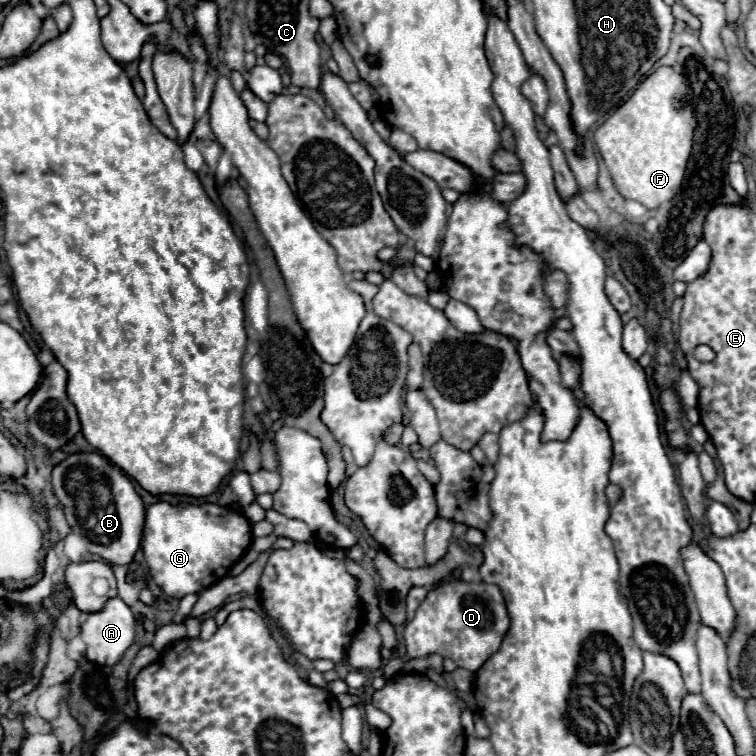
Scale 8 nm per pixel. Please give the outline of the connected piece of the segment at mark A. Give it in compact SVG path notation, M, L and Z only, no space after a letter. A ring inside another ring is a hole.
M118 597L110 599L106 603L104 611L84 615L80 637L86 643L86 659L96 665L116 665L122 659L124 651L132 645L134 629L136 629L136 619L134 619L130 607Z

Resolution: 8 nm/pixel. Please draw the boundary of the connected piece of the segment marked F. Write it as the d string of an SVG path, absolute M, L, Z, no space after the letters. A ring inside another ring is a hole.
M658 67L652 75L648 75L638 89L632 93L632 97L620 105L594 133L594 141L598 145L598 151L614 179L616 189L622 197L634 199L642 203L648 209L656 209L664 201L670 201L682 187L686 165L692 153L692 137L694 137L694 109L688 95L688 87L682 81L682 75L674 67Z

